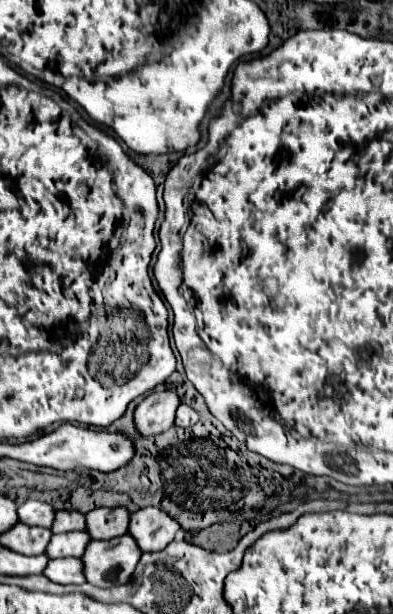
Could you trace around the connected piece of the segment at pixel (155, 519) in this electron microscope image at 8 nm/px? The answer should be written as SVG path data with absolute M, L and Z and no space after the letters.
M142 508L130 516L130 536L134 536L142 552L156 552L166 548L176 532L180 530L178 522L172 520L160 508Z

